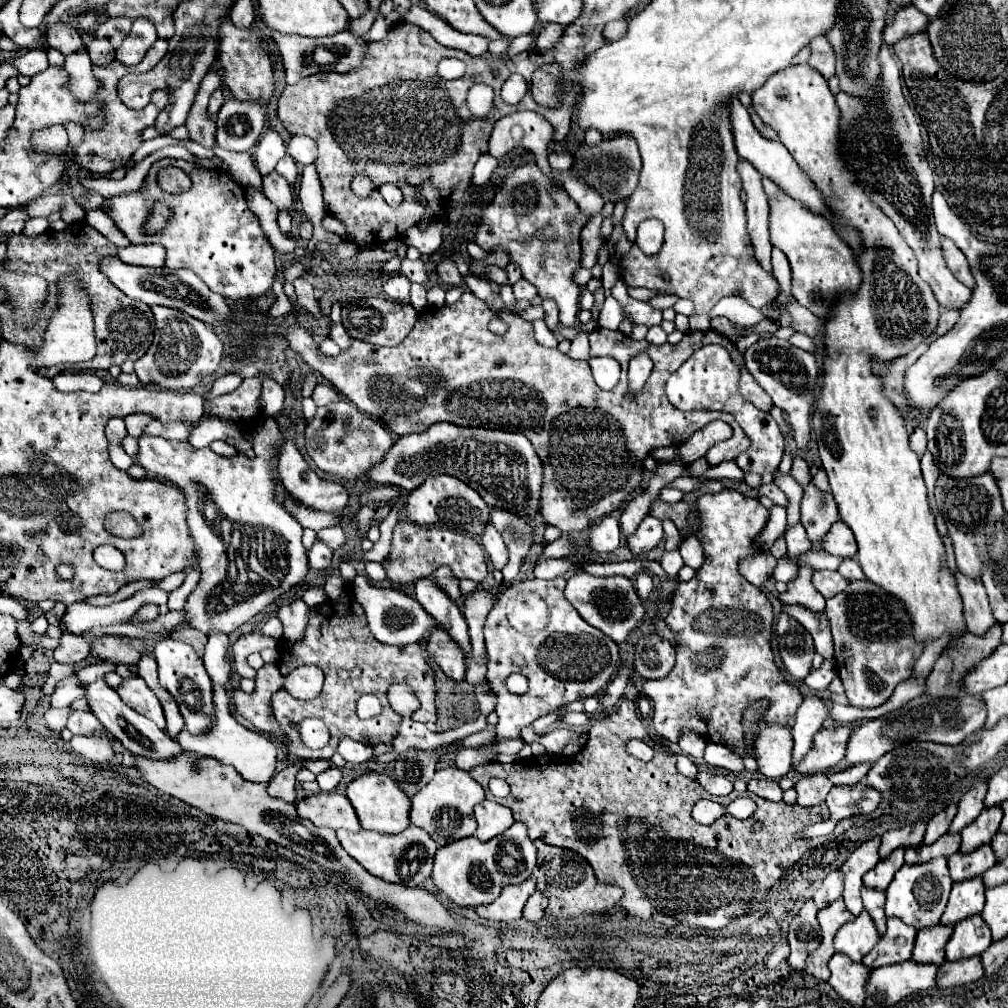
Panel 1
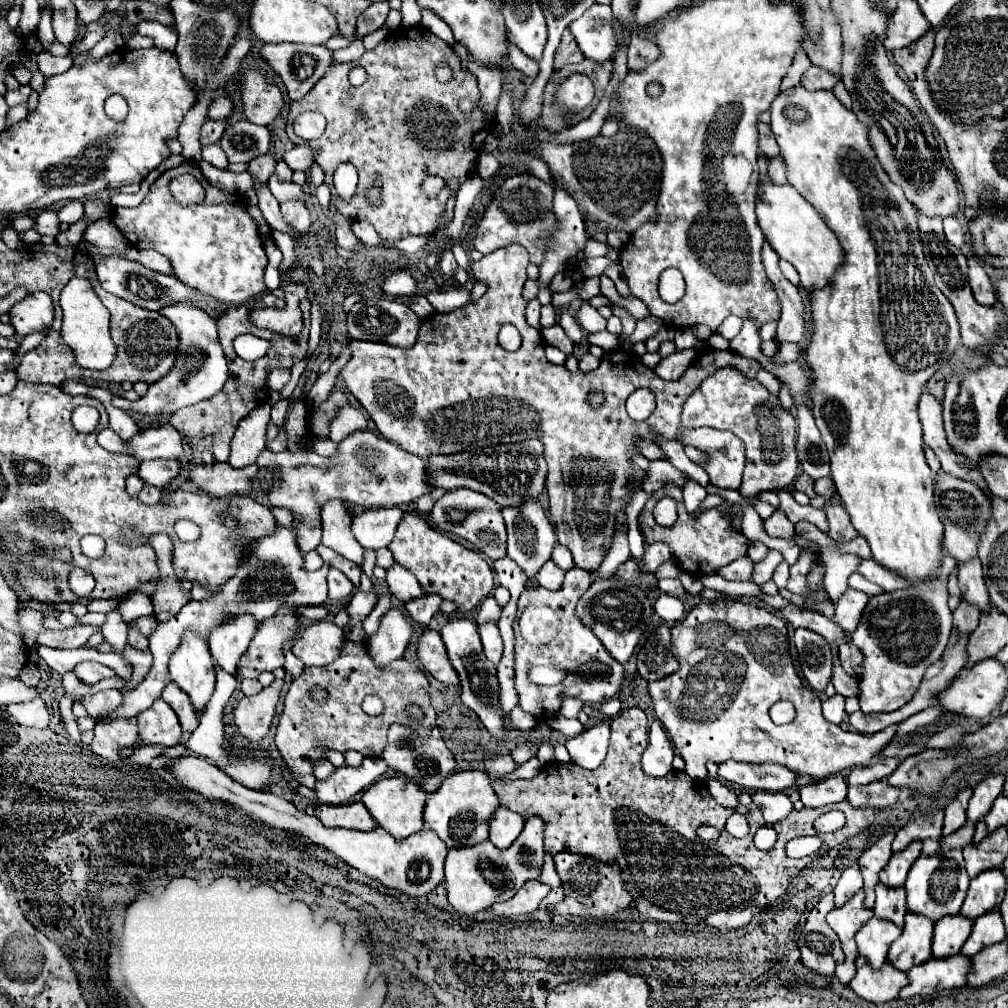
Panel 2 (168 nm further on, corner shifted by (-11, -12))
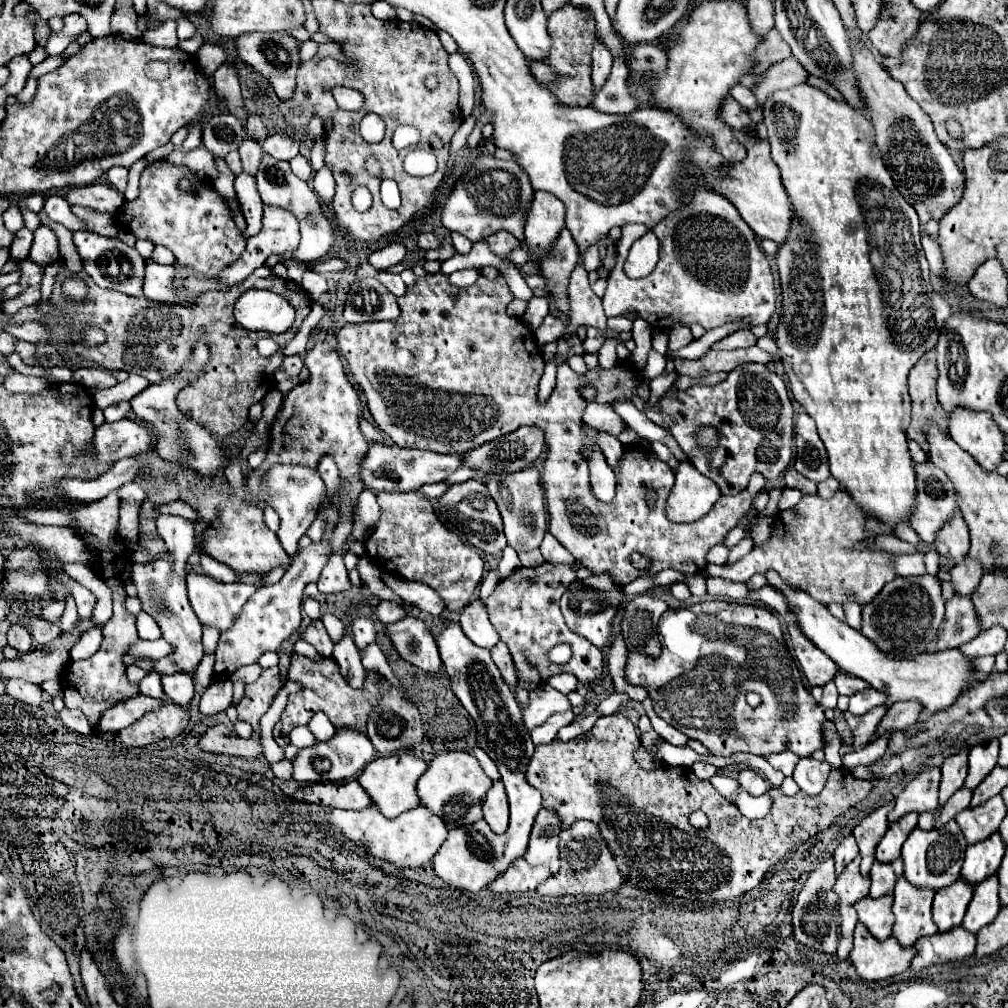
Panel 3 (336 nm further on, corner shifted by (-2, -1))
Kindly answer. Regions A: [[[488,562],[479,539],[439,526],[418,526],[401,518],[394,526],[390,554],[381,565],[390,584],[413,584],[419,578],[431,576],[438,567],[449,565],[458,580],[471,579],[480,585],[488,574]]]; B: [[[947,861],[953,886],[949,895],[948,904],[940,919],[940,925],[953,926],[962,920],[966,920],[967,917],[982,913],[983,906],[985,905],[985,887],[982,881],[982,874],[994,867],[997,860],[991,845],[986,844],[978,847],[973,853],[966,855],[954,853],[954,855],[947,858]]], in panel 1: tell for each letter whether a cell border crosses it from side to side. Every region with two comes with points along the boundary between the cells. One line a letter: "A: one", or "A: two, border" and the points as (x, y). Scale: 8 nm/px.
A: one
B: two, border (981, 878), (975, 876), (953, 884)

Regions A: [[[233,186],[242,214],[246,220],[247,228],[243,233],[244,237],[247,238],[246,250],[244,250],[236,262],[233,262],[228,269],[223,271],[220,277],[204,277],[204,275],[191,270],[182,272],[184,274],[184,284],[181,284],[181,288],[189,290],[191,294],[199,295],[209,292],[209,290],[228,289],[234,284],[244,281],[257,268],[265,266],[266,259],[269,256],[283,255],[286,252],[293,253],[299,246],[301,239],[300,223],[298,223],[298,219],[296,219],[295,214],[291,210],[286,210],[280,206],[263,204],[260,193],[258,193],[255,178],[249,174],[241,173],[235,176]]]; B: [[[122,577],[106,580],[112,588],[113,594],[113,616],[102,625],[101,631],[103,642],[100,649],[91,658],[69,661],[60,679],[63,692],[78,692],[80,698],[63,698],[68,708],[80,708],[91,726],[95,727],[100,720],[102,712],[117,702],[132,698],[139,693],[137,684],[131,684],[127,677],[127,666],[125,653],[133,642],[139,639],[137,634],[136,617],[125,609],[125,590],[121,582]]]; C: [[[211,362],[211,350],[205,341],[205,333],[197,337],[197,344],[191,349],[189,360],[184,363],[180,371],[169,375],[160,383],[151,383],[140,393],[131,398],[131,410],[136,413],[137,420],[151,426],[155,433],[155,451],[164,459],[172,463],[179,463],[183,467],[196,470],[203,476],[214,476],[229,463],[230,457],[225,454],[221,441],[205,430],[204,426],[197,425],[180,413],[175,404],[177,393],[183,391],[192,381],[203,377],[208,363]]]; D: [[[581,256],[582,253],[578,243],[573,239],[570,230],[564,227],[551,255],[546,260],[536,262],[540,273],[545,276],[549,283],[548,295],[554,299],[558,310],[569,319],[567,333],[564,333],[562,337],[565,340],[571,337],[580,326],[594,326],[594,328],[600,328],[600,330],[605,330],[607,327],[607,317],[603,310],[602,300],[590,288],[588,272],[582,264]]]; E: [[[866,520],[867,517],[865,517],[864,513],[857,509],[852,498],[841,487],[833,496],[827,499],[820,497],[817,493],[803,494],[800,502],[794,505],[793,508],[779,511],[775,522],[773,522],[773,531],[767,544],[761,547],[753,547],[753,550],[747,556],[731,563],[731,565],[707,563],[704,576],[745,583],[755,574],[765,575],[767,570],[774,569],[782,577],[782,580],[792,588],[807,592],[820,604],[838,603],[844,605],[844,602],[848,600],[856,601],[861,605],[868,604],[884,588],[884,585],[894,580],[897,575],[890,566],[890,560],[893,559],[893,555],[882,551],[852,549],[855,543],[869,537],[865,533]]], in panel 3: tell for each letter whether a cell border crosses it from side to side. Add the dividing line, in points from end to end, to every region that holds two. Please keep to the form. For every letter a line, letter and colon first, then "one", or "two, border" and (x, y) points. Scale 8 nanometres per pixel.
A: two, border (264, 204), (262, 206), (261, 229), (247, 239)
B: one
C: one
D: two, border (581, 257), (573, 268), (566, 287), (567, 315)
E: one

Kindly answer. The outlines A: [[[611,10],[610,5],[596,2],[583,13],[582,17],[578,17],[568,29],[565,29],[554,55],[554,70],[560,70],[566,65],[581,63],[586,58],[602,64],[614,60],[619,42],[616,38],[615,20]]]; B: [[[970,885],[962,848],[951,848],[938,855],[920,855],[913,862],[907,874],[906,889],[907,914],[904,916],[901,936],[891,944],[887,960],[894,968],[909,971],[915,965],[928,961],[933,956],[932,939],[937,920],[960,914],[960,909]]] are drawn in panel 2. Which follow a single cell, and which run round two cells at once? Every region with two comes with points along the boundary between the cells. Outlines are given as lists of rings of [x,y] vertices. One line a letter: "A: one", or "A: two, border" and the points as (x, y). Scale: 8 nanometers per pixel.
A: two, border (569, 28), (576, 43), (585, 58)
B: two, border (907, 912), (919, 912), (922, 915), (928, 916), (934, 922)

